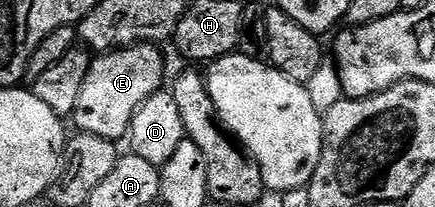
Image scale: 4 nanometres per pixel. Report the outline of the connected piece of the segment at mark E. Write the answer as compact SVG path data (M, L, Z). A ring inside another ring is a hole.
M135 44L132 48L119 48L116 52L96 55L89 66L89 75L81 86L73 123L79 132L97 134L119 142L131 131L133 114L163 84L163 56L154 44Z

